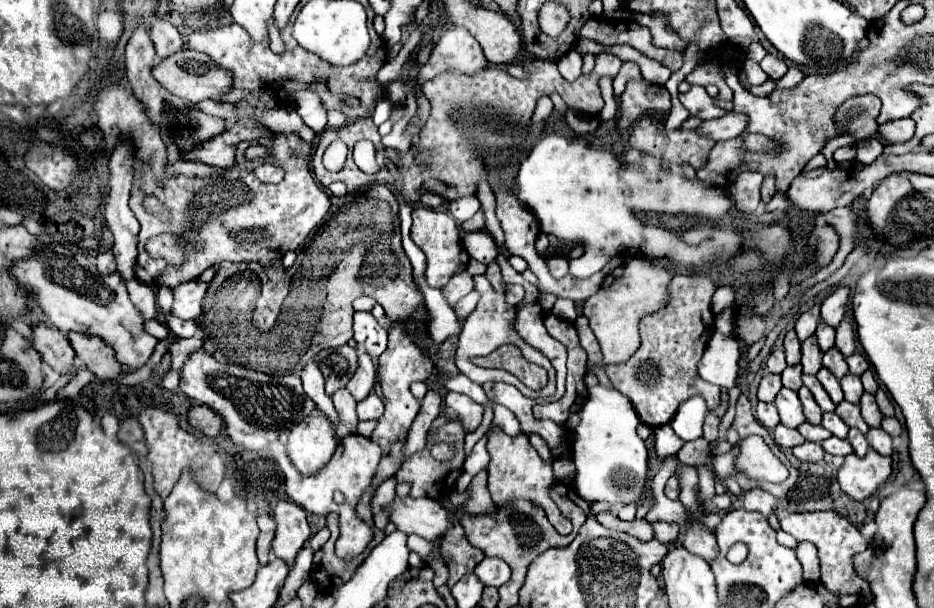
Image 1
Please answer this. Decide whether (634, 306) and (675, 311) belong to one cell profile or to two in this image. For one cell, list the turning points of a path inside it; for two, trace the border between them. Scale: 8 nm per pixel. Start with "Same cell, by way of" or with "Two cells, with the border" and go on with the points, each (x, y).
Two cells, with the border (628, 361), (641, 346), (641, 319), (646, 314), (658, 312), (658, 310), (667, 306), (667, 303), (670, 301), (668, 288), (675, 276)

